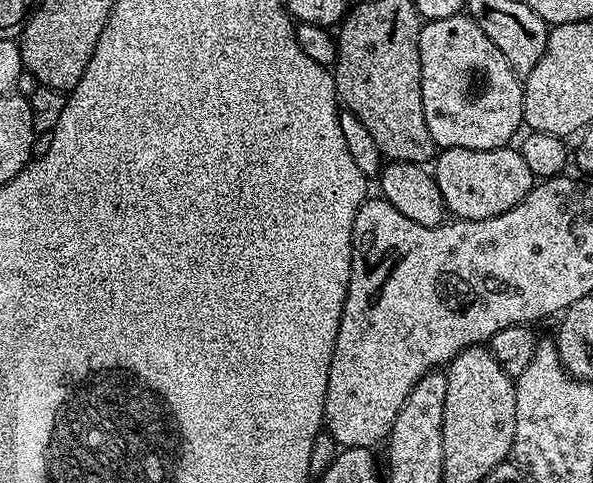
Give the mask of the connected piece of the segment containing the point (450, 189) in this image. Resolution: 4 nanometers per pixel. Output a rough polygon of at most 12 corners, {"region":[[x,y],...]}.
{"region":[[511,146],[444,148],[433,175],[448,213],[497,218],[537,183]]}

